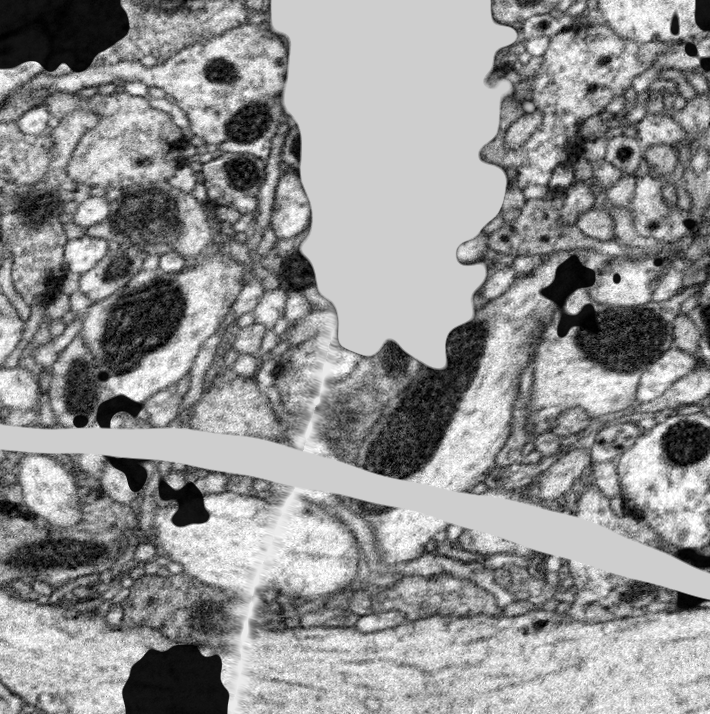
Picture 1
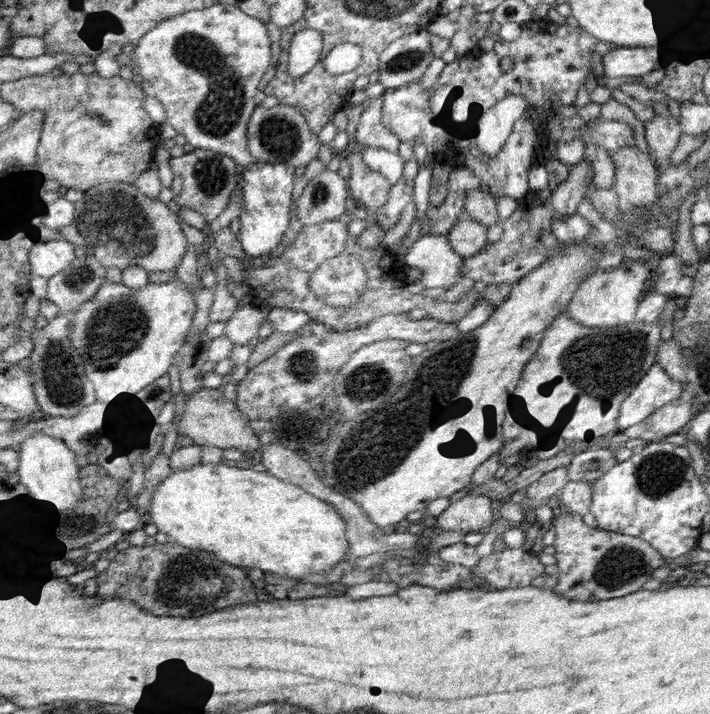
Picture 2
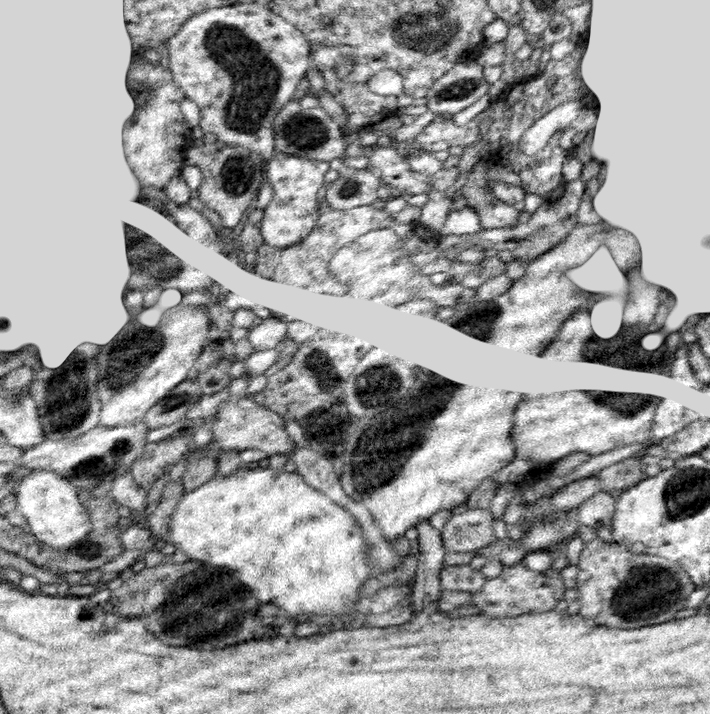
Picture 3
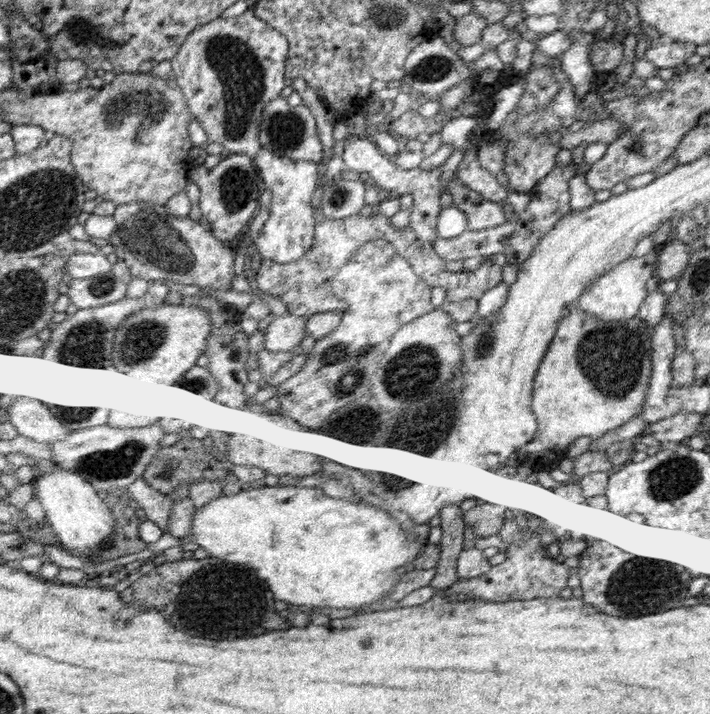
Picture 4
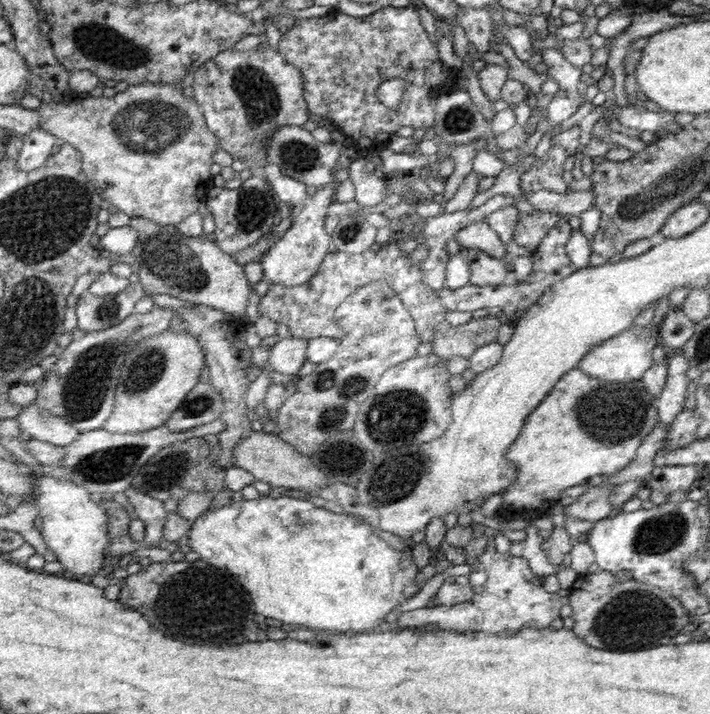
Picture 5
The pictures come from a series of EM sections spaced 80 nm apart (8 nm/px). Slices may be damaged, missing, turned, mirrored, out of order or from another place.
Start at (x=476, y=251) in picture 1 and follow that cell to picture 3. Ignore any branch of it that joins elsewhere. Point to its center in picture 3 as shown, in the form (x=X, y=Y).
(x=464, y=221)

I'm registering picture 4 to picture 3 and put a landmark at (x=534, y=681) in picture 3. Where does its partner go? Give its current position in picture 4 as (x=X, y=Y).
(x=535, y=664)

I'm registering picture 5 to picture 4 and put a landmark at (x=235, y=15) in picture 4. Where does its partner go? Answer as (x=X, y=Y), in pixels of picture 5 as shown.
(x=258, y=43)

